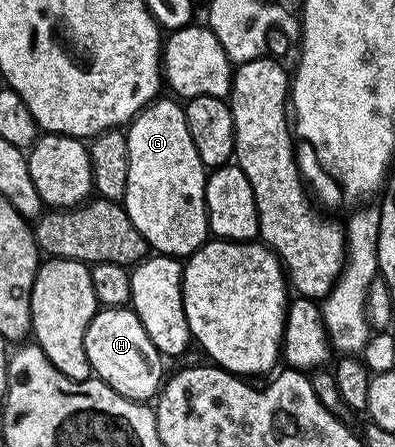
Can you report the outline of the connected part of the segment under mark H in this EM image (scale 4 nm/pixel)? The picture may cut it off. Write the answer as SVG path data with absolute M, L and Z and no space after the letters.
M106 307L97 310L90 321L84 338L86 357L92 366L93 376L101 379L114 393L137 401L155 400L165 378L165 356L146 337L142 321L128 307Z

